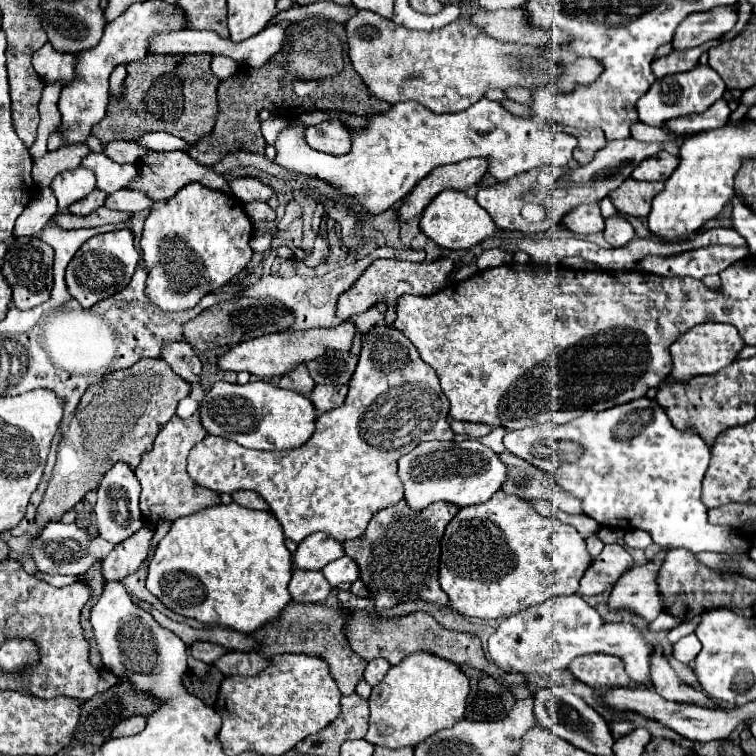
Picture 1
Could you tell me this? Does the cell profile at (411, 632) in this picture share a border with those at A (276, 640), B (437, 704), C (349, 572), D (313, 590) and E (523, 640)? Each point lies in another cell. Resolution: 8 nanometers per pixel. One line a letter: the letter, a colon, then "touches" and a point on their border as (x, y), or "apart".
A: touches (349, 640)
B: touches (430, 654)
C: apart
D: apart
E: touches (499, 667)

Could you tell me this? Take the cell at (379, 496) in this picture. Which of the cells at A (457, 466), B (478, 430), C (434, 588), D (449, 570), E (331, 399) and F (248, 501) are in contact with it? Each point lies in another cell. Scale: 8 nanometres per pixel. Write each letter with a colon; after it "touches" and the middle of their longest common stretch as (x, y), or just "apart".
A: touches (409, 452)
B: touches (451, 428)
C: touches (371, 518)
D: apart
E: touches (337, 406)
F: touches (254, 492)

